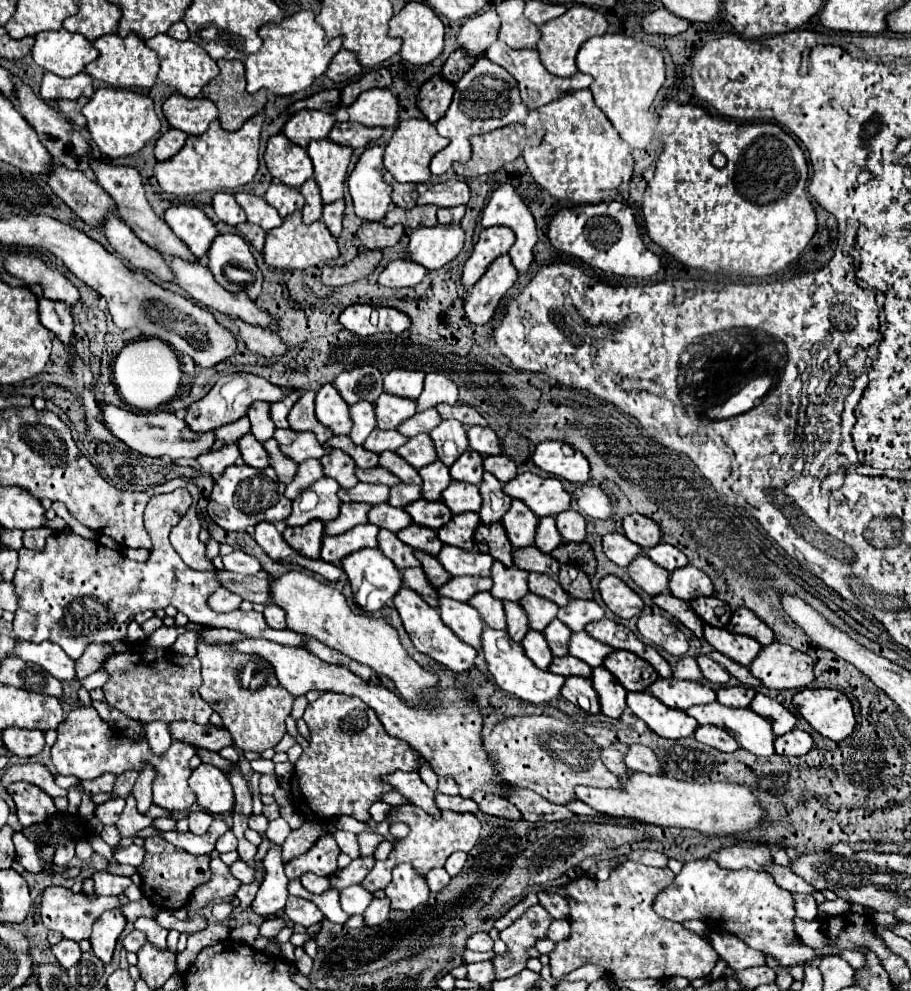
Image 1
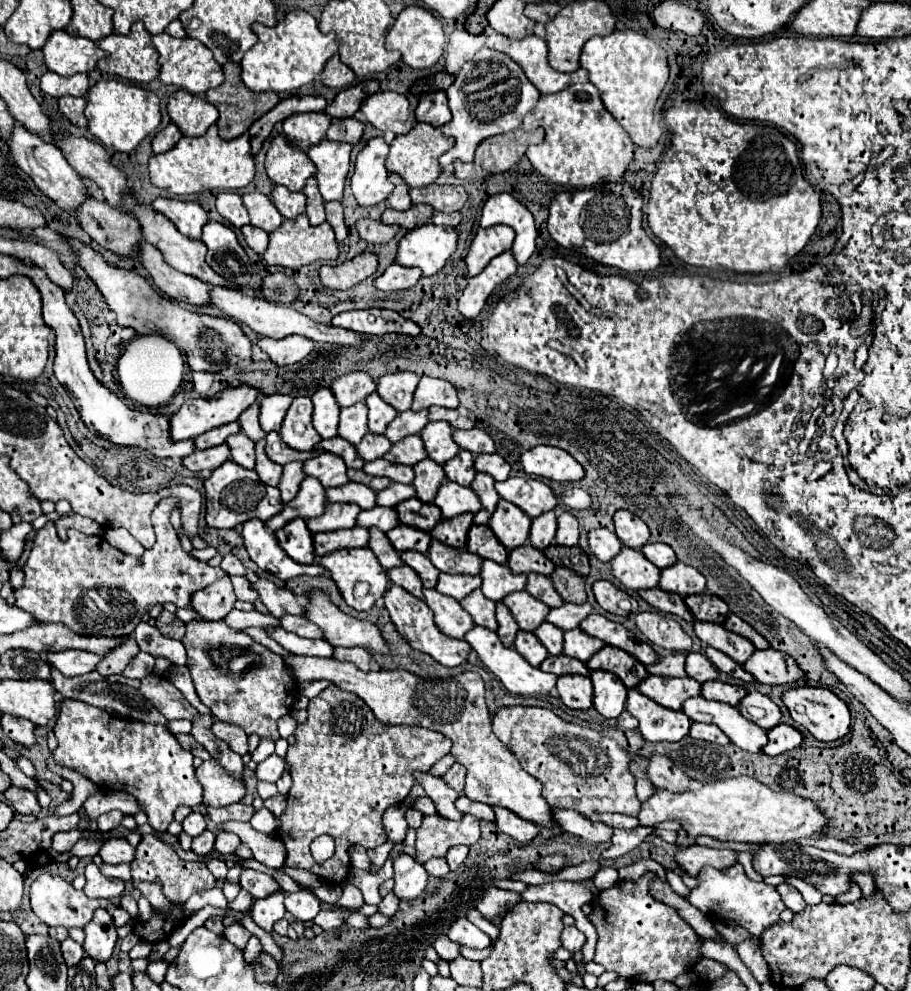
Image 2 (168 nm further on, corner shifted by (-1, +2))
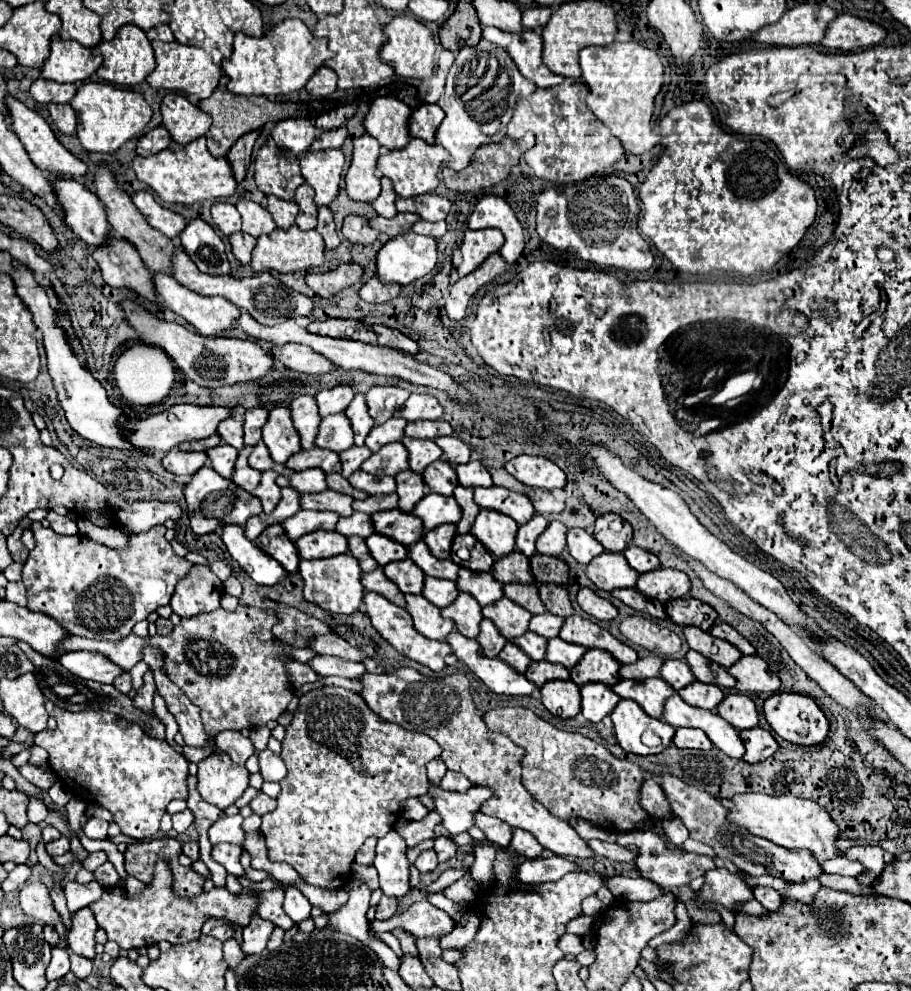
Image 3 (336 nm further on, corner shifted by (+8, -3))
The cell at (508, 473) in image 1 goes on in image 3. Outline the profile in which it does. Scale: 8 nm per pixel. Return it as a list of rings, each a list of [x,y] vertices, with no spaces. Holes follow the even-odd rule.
[[[480,462],[458,464],[454,470],[458,474],[458,484],[460,486],[468,486],[468,488],[492,486],[492,476],[490,476],[488,468],[484,468]]]

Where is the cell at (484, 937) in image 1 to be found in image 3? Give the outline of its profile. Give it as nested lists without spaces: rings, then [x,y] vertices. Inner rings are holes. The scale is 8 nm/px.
[[[428,900],[414,902],[404,914],[394,915],[386,921],[370,921],[370,924],[379,933],[391,932],[395,928],[401,927],[416,938],[422,938],[422,936],[438,938],[438,936],[450,934],[454,930],[454,920],[446,912],[434,908]]]

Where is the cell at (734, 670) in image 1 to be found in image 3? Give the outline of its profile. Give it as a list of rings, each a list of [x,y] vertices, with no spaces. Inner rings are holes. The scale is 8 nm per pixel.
[[[688,650],[686,654],[686,664],[690,666],[694,678],[698,682],[706,682],[706,684],[716,684],[720,688],[734,688],[736,680],[728,674],[726,668],[722,668],[720,664],[714,664],[710,660],[706,660],[700,652]]]

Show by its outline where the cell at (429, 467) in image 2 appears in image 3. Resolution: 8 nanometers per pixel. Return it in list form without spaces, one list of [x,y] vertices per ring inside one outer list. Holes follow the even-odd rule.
[[[404,470],[400,474],[396,474],[396,494],[398,494],[398,508],[402,512],[410,512],[416,502],[424,496],[426,486],[420,474],[412,472],[412,470]]]

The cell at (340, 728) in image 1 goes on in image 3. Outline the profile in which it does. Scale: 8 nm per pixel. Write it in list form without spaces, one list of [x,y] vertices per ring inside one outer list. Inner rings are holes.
[[[322,686],[322,688],[316,688],[316,690],[310,690],[306,694],[300,696],[300,704],[294,712],[294,720],[290,726],[286,726],[286,736],[282,740],[282,758],[288,766],[288,776],[280,782],[282,786],[282,792],[278,794],[278,806],[274,812],[262,816],[262,826],[260,826],[260,832],[266,840],[266,848],[268,848],[268,858],[272,862],[286,862],[290,864],[298,874],[300,878],[310,884],[310,886],[318,886],[318,888],[328,888],[328,890],[340,890],[344,888],[350,878],[352,878],[352,862],[354,862],[354,854],[356,850],[364,844],[364,840],[368,836],[376,836],[376,838],[382,838],[384,834],[388,834],[396,820],[398,820],[398,814],[400,814],[400,804],[410,798],[410,796],[424,796],[428,794],[428,788],[430,788],[430,782],[426,778],[426,764],[434,758],[440,756],[440,748],[438,744],[430,738],[430,736],[424,736],[424,734],[418,734],[418,732],[408,732],[392,722],[386,722],[382,718],[378,718],[370,708],[368,704],[364,702],[364,698],[352,690],[346,690],[346,688],[336,688],[336,686]]]

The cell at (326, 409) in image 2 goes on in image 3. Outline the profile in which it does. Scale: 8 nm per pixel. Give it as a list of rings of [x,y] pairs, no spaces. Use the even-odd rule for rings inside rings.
[[[300,396],[292,400],[290,414],[292,414],[292,424],[296,426],[296,432],[300,434],[302,450],[314,448],[316,426],[320,426],[320,420],[322,420],[318,414],[316,400],[312,396]]]

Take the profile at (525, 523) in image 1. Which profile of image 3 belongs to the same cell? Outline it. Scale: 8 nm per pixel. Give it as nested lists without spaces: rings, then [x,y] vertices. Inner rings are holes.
[[[480,510],[476,516],[470,534],[482,542],[482,546],[494,556],[502,558],[514,550],[516,544],[516,530],[518,524],[512,518],[504,518],[494,510]]]

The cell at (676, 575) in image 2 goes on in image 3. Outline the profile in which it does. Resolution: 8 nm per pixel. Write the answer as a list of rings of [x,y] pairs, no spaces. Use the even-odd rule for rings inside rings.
[[[658,568],[654,572],[646,572],[638,578],[636,590],[642,592],[646,598],[660,600],[662,604],[666,604],[668,600],[682,598],[688,594],[690,578],[680,570]]]

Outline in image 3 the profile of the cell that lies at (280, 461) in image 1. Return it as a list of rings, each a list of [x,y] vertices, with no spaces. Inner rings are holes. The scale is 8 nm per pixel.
[[[244,446],[240,452],[238,452],[238,458],[236,458],[236,466],[234,466],[234,474],[232,474],[232,482],[248,492],[252,492],[258,482],[260,482],[260,472],[258,470],[252,470],[248,466],[248,450],[252,450],[252,446]]]

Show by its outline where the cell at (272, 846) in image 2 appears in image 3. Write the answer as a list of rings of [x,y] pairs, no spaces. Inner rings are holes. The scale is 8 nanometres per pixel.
[[[224,816],[220,820],[216,820],[210,828],[210,842],[212,844],[220,844],[220,842],[232,842],[232,844],[240,844],[244,838],[244,830],[242,830],[242,816]]]

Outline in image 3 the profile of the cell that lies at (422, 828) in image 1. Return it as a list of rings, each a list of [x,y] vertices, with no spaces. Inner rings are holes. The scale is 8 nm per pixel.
[[[428,812],[426,818],[418,820],[418,822],[408,822],[406,826],[398,828],[398,834],[402,834],[402,838],[406,840],[408,848],[418,846],[422,840],[434,838],[434,826],[440,822],[440,814],[436,812]]]

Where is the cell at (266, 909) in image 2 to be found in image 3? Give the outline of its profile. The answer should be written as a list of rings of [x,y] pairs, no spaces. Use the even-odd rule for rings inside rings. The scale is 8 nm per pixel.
[[[254,916],[252,922],[242,932],[242,952],[246,956],[260,954],[266,948],[272,930],[274,930],[272,922],[264,922],[260,916]]]

